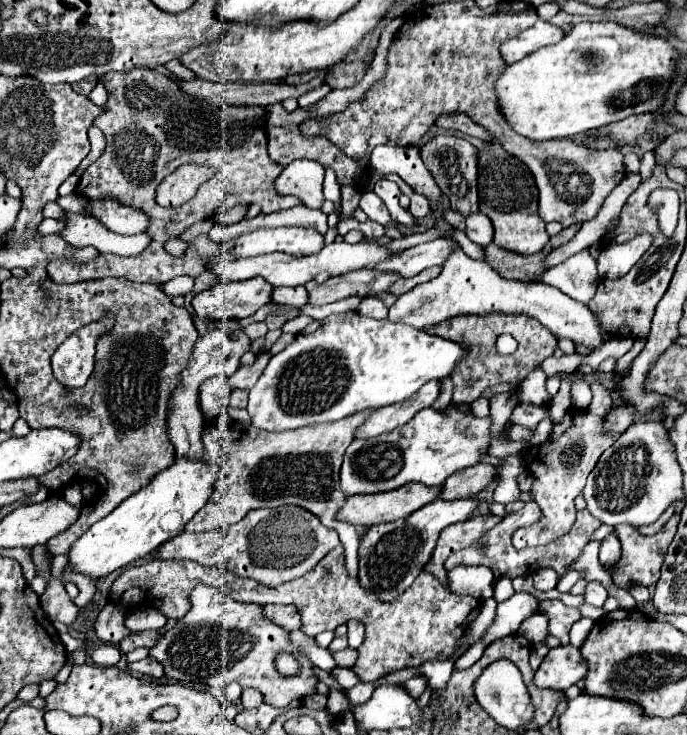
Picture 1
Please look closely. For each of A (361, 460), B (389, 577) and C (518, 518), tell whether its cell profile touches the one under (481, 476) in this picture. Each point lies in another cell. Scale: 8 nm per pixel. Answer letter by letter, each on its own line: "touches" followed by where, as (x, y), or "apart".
A: touches (459, 470)
B: touches (456, 498)
C: apart

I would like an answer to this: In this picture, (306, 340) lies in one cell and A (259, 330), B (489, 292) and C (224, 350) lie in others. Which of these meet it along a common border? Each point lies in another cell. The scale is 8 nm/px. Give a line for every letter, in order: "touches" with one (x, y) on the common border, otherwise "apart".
A: apart
B: touches (405, 324)
C: apart

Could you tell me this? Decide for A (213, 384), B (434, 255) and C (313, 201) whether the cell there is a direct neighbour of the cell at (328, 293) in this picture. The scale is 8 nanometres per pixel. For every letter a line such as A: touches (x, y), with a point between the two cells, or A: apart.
A: apart
B: touches (389, 270)
C: apart

